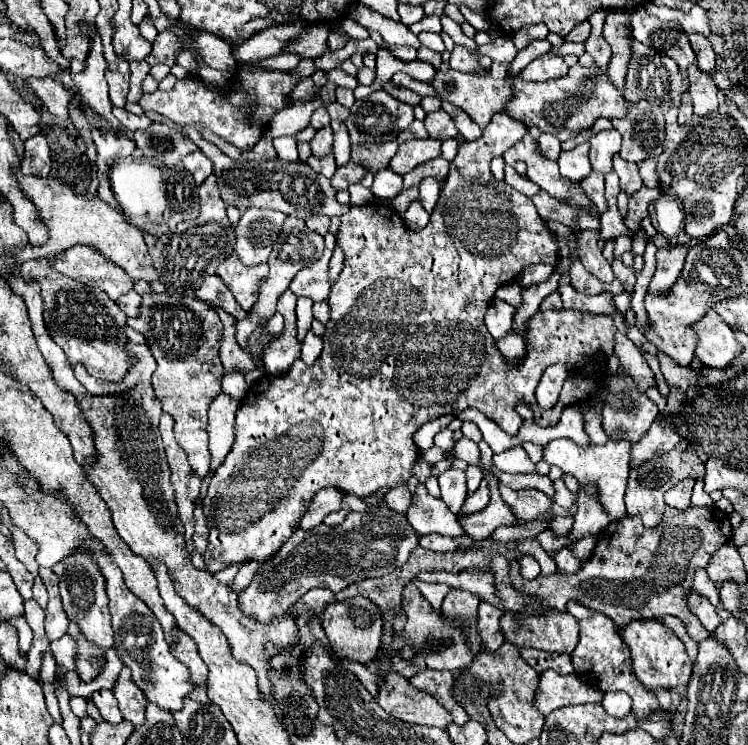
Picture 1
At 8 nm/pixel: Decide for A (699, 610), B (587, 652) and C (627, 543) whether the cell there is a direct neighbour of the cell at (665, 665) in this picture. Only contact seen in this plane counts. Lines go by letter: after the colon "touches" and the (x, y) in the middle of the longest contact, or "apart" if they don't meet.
A: apart
B: touches (632, 664)
C: touches (640, 619)

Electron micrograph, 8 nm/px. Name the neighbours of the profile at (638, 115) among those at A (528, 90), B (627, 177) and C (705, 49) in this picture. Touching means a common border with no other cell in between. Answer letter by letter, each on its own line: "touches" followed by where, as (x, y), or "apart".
A: touches (622, 116)
B: touches (627, 160)
C: apart

